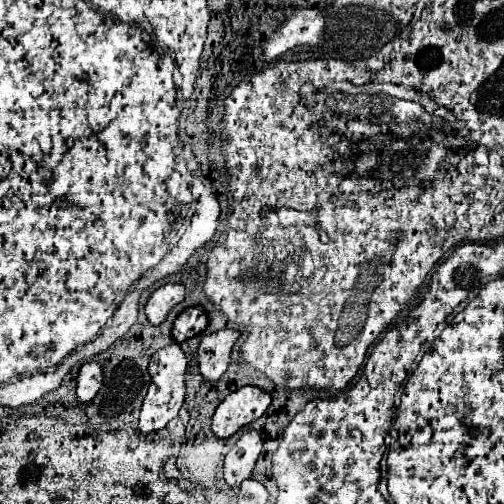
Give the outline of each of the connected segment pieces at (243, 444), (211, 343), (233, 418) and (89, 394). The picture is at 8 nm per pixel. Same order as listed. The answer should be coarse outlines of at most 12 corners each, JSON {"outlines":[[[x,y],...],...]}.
{"outlines":[[[257,431],[243,433],[225,455],[223,475],[231,487],[251,477],[263,451]],[[239,331],[205,335],[197,349],[199,373],[217,381],[229,365]],[[245,385],[229,393],[213,413],[219,439],[259,419],[271,395]],[[97,361],[81,365],[75,387],[77,401],[97,395],[103,371]]]}

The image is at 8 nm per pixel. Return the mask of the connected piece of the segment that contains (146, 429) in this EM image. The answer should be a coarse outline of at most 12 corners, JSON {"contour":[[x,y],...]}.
{"contour":[[179,343],[149,359],[139,431],[163,429],[185,397]]}

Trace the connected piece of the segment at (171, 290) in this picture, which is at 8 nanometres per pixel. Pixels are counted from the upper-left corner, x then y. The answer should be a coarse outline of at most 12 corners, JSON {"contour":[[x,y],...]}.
{"contour":[[165,283],[145,303],[149,323],[159,325],[181,303],[185,287]]}

